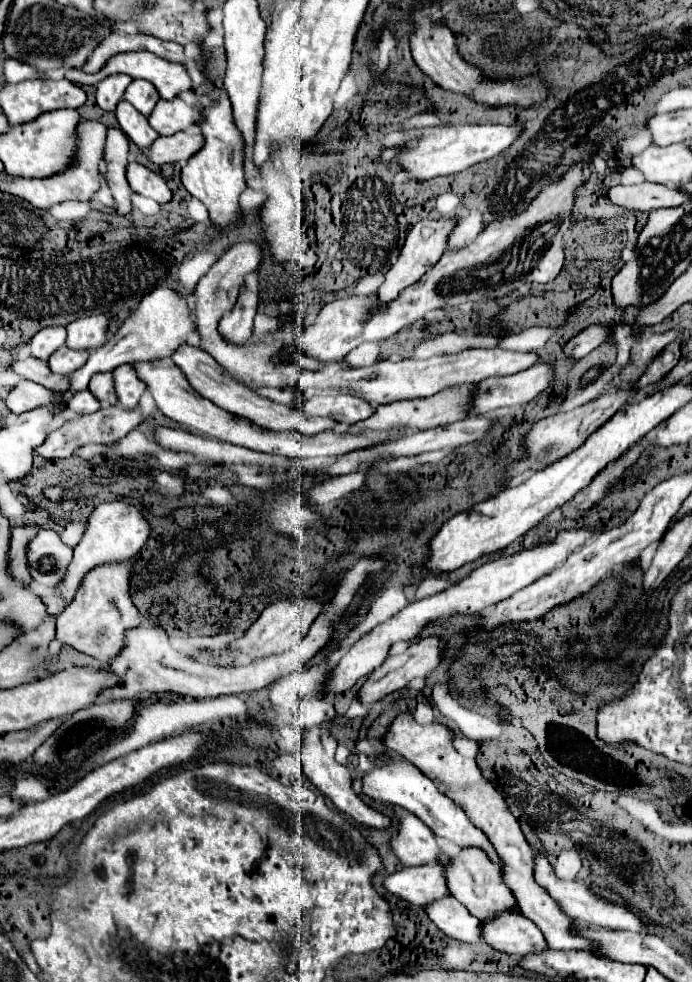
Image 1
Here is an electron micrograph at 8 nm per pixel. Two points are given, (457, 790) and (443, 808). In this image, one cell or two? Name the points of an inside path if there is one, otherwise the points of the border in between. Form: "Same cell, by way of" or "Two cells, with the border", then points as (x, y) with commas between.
Two cells, with the border (443, 794), (446, 798), (452, 800), (458, 808), (463, 809), (468, 820), (476, 828), (484, 832), (498, 855), (499, 865)

